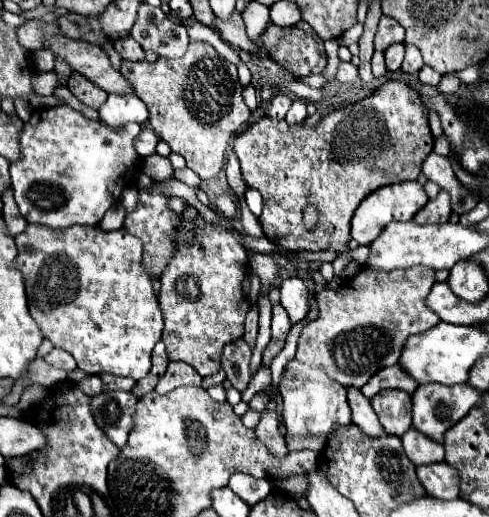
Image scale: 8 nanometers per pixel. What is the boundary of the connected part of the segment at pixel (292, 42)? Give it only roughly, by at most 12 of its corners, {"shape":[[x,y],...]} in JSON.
{"shape":[[306,21],[270,25],[262,47],[294,77],[326,67],[324,41]]}

